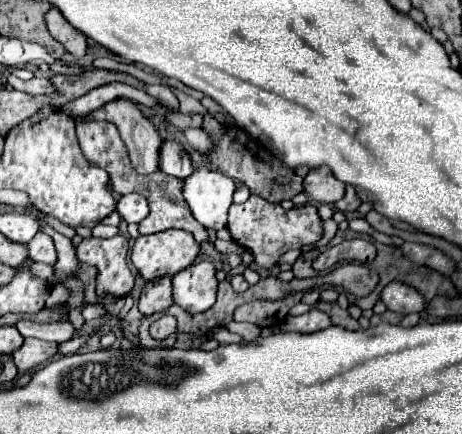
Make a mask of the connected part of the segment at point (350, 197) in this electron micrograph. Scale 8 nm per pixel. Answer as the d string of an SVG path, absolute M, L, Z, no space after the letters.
M347 186L347 188L345 188L345 196L343 196L341 200L337 200L337 202L333 204L333 208L335 208L335 210L341 210L341 212L345 212L345 214L353 214L359 204L361 204L361 202L357 202L355 188L353 188L353 186Z

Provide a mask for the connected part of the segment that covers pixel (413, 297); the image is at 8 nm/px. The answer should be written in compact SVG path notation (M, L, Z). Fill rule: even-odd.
M389 282L381 292L381 302L389 310L401 314L421 312L425 308L425 298L413 290L413 286L407 286L403 282Z

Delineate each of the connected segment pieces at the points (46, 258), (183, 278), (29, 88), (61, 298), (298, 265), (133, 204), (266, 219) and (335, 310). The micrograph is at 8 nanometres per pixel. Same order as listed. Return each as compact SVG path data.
M37 232L35 238L29 240L27 250L35 262L45 262L49 266L53 266L57 262L57 252L53 246L53 240L45 232Z
M201 260L191 264L173 276L173 298L175 304L189 314L199 314L215 304L217 278L215 264L211 260Z
M11 74L11 76L7 78L7 82L9 82L15 90L19 90L19 92L27 92L27 94L33 94L33 96L51 96L51 94L57 92L49 78L39 78L39 76L35 76L33 80L23 82L23 80L19 80L17 76Z
M55 284L53 290L51 290L51 296L49 296L47 308L55 306L55 304L63 304L63 302L67 302L69 296L71 296L71 290L69 290L67 286L63 286L63 284Z
M311 250L311 252L305 252L305 254L301 254L297 258L297 262L293 264L293 272L295 272L297 278L311 278L311 276L315 276L315 272L311 268L311 262L313 262L313 258L317 258L317 254L319 254L319 250Z
M125 194L117 204L117 212L127 224L131 224L131 222L139 224L141 220L147 218L149 206L141 194Z
M249 196L249 200L243 204L231 204L227 230L239 246L249 248L253 252L255 262L261 268L273 268L287 250L301 248L305 244L315 244L323 236L321 218L313 204L283 210L279 204L271 204L259 196Z
M319 302L319 304L315 304L315 308L319 308L319 310L323 310L325 314L329 314L331 322L333 322L333 324L337 324L337 326L343 326L343 328L347 328L347 330L359 330L359 328L361 328L361 326L359 326L359 322L357 322L357 320L353 320L353 318L349 316L349 312L347 312L347 310L343 310L343 308L339 308L337 304Z

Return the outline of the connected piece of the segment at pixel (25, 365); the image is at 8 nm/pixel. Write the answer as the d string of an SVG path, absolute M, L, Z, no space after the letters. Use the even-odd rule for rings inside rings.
M25 338L23 346L13 352L13 362L15 362L17 370L23 374L23 372L47 362L53 354L57 354L57 344L55 342Z

